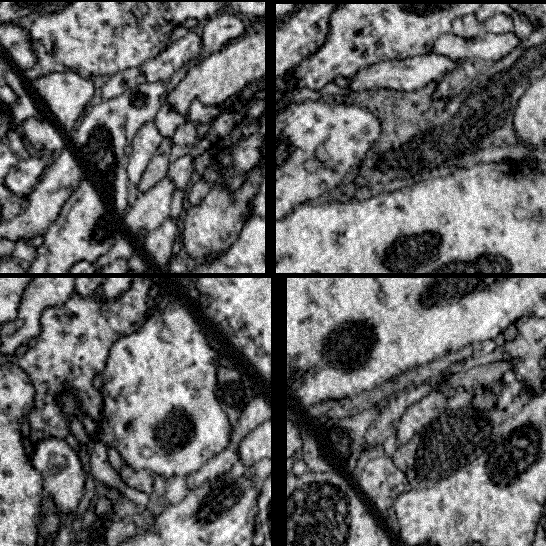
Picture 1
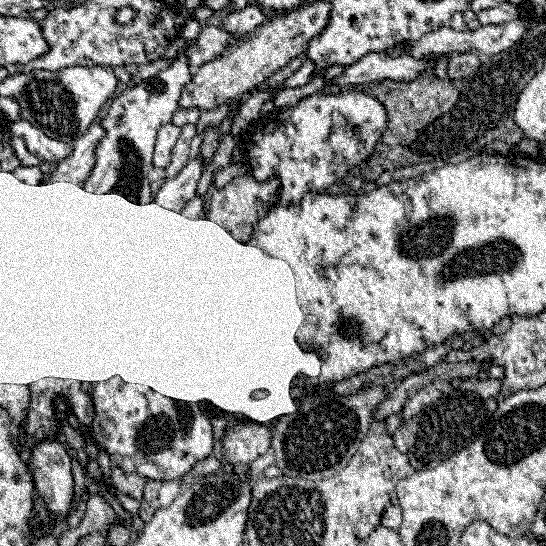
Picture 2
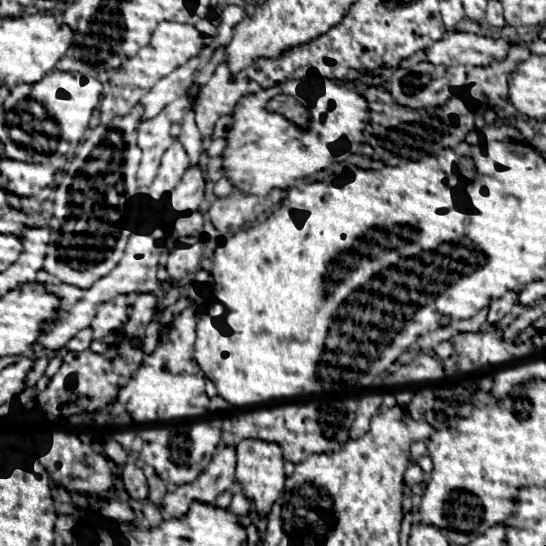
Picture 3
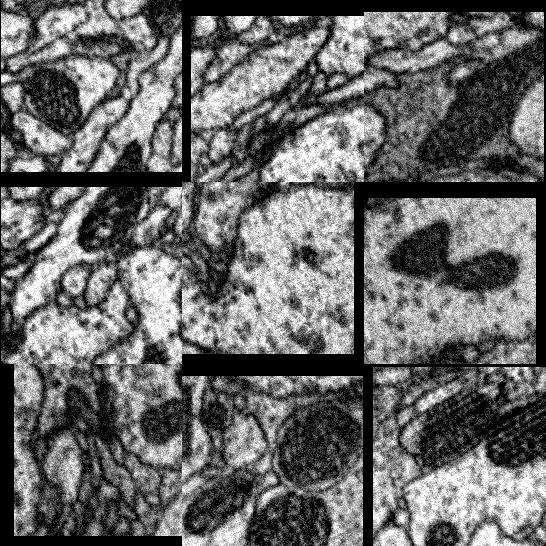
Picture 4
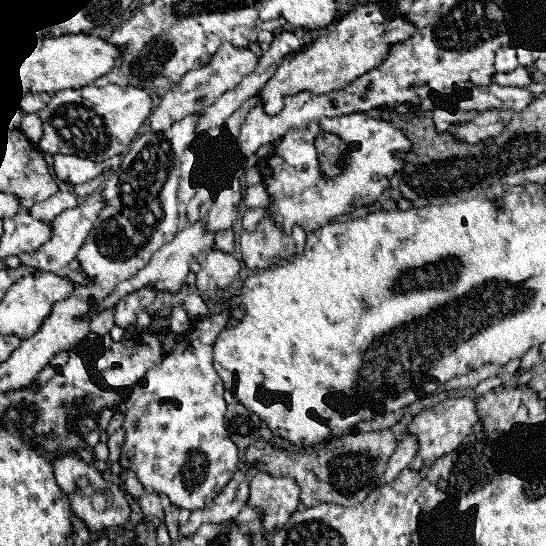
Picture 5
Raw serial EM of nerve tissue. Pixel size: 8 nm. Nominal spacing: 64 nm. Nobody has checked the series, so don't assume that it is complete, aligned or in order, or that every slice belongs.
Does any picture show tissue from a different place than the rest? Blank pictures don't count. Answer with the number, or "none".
none

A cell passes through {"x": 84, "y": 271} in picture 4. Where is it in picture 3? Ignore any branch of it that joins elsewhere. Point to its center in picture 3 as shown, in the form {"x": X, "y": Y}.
{"x": 83, "y": 341}

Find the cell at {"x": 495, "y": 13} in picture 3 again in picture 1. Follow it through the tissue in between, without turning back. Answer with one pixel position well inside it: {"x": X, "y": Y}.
{"x": 502, "y": 24}

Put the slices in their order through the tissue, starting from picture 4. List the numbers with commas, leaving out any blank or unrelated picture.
4, 2, 1, 5, 3

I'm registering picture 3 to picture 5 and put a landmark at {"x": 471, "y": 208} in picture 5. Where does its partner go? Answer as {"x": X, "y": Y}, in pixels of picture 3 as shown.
{"x": 441, "y": 168}

